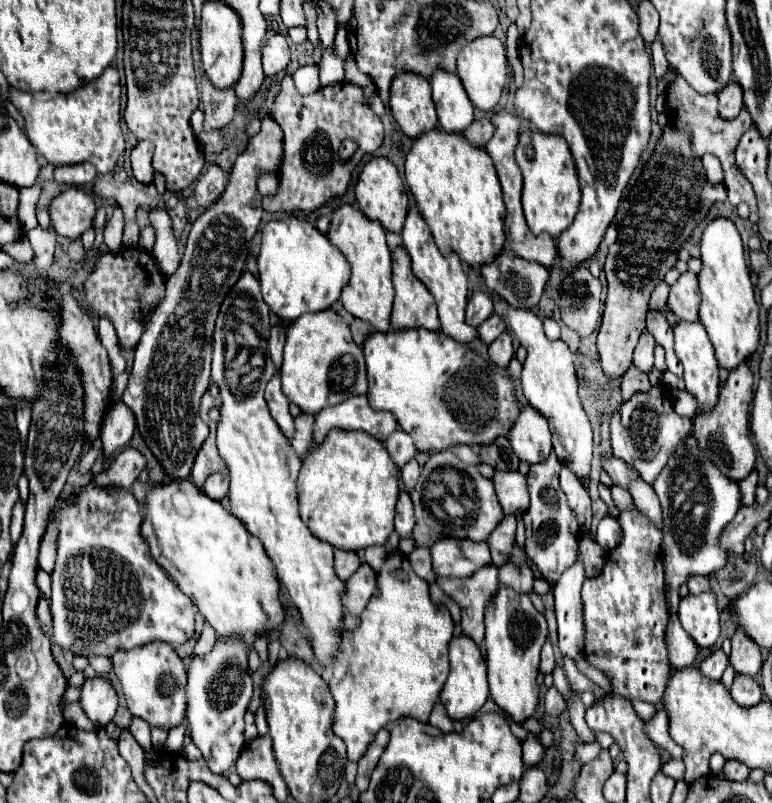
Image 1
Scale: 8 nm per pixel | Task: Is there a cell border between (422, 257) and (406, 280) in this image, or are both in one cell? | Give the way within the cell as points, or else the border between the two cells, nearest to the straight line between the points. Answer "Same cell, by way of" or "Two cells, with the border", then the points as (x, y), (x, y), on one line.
Two cells, with the border (402, 245), (411, 259), (413, 274), (425, 284), (428, 291), (434, 296), (436, 307), (438, 307), (440, 331)

